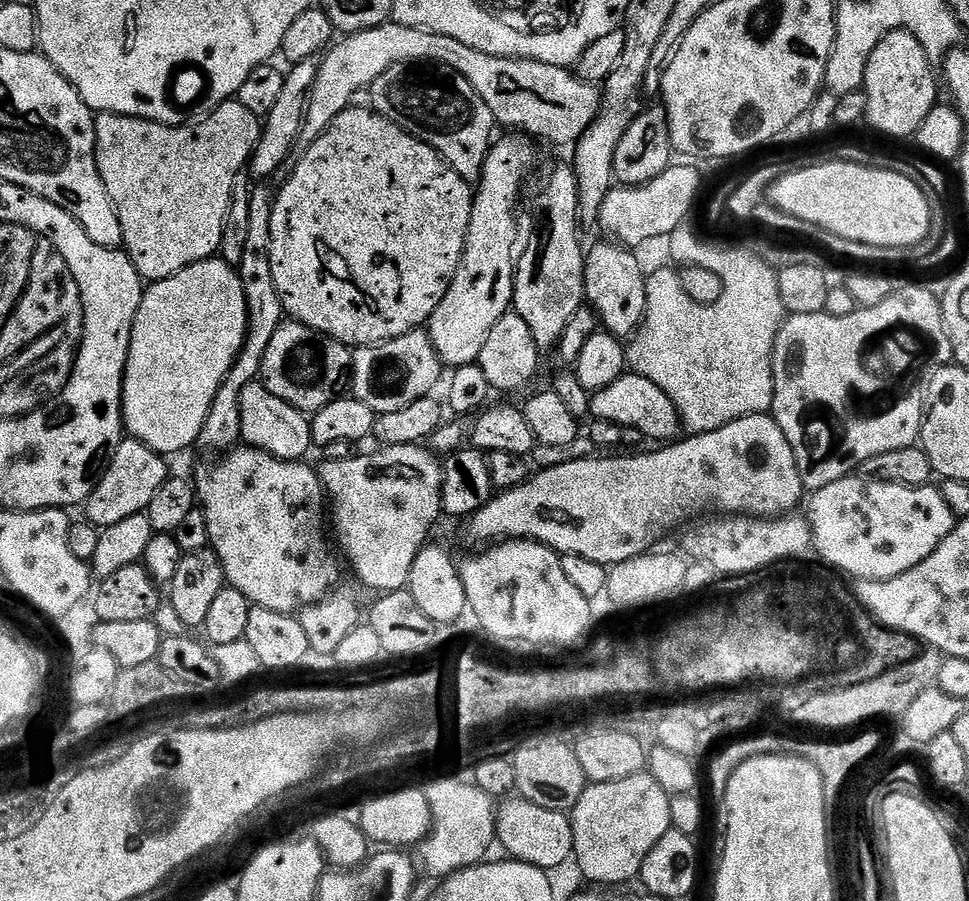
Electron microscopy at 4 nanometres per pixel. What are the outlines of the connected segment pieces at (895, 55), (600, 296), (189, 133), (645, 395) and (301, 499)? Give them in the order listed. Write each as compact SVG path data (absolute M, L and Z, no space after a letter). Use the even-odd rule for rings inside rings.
M908 29L894 30L882 37L878 46L874 46L874 54L870 54L866 62L862 90L866 94L867 123L872 123L878 131L885 132L888 136L915 137L922 122L926 122L926 114L930 114L930 110L938 103L938 97L936 97L938 76L937 73L936 76L932 73L932 68L934 68L934 62L926 54L926 50L922 50L922 42L918 42L918 38L914 38L914 34L910 34Z
M619 243L596 244L584 257L584 298L596 313L603 331L631 338L644 323L647 309L646 277L638 266L633 249Z
M236 98L217 106L208 119L182 128L171 128L153 120L143 120L137 116L123 116L117 112L101 112L96 116L96 165L98 166L98 174L110 194L112 205L116 208L116 213L120 219L122 234L124 235L123 251L127 252L128 257L134 262L134 266L140 271L141 277L145 281L165 280L182 270L186 270L194 262L213 259L219 253L224 223L228 221L228 211L232 205L232 191L236 185L236 179L249 167L252 153L256 151L256 144L260 141L261 131L261 117L256 116L250 110L246 110L246 106L242 106L239 99Z
M635 374L619 376L614 382L610 382L610 386L591 393L591 398L591 415L597 420L614 422L625 430L633 428L652 440L660 440L656 442L672 442L681 435L680 415L674 402L670 402L670 398L666 398L666 394L662 394L662 390L658 390L658 386L650 382L650 378L642 378Z
M237 446L231 452L213 460L216 460L213 464L204 464L197 470L194 487L199 507L203 508L206 514L208 543L212 551L218 554L218 558L222 562L225 581L231 587L242 590L242 594L246 594L246 598L253 606L265 608L266 610L278 610L279 612L287 612L289 614L299 613L301 608L306 608L310 604L317 604L319 600L329 595L335 589L332 587L340 580L340 568L336 565L335 558L332 557L332 548L328 545L327 534L324 533L324 524L326 528L326 493L323 484L320 482L319 471L315 467L311 468L308 462L279 460L262 450L247 446Z

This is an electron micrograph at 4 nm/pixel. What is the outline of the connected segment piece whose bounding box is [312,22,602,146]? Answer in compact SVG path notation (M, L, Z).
M395 22L379 24L340 39L323 53L312 88L313 101L332 102L331 113L335 116L342 114L363 88L364 91L371 89L373 82L382 78L390 66L421 62L445 64L462 74L462 78L474 86L482 102L490 106L497 125L505 124L508 130L523 130L537 141L575 145L600 112L602 96L597 85L581 80L575 71L568 68L537 60L491 56L458 42L458 38L446 38L446 34L434 34L424 28L402 26Z

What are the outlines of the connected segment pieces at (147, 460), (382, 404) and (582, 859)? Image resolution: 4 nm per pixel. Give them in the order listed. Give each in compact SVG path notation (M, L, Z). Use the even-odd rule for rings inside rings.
M125 438L121 440L118 450L112 459L108 461L107 468L104 469L104 476L96 484L96 489L88 496L86 503L83 505L82 511L85 512L87 523L93 527L103 530L110 526L122 522L126 518L134 518L134 514L139 512L147 513L150 502L154 502L154 494L158 494L158 490L162 490L162 486L170 478L168 472L169 461L161 456L159 452L150 450L150 446L146 446L141 440L133 440Z
M427 331L407 332L392 340L385 340L383 344L360 346L353 351L350 392L352 388L351 395L357 400L366 402L366 406L370 406L377 414L402 410L406 406L410 406L410 402L418 402L433 391L431 388L440 380L440 371L442 371L440 356L434 350Z
M647 771L634 774L630 778L622 778L618 782L602 782L588 784L582 798L573 806L570 813L572 833L574 834L574 864L580 867L580 872L588 880L596 884L624 884L627 880L635 881L642 870L642 862L646 862L646 854L654 850L654 845L672 829L670 818L670 802L672 797L654 782Z

